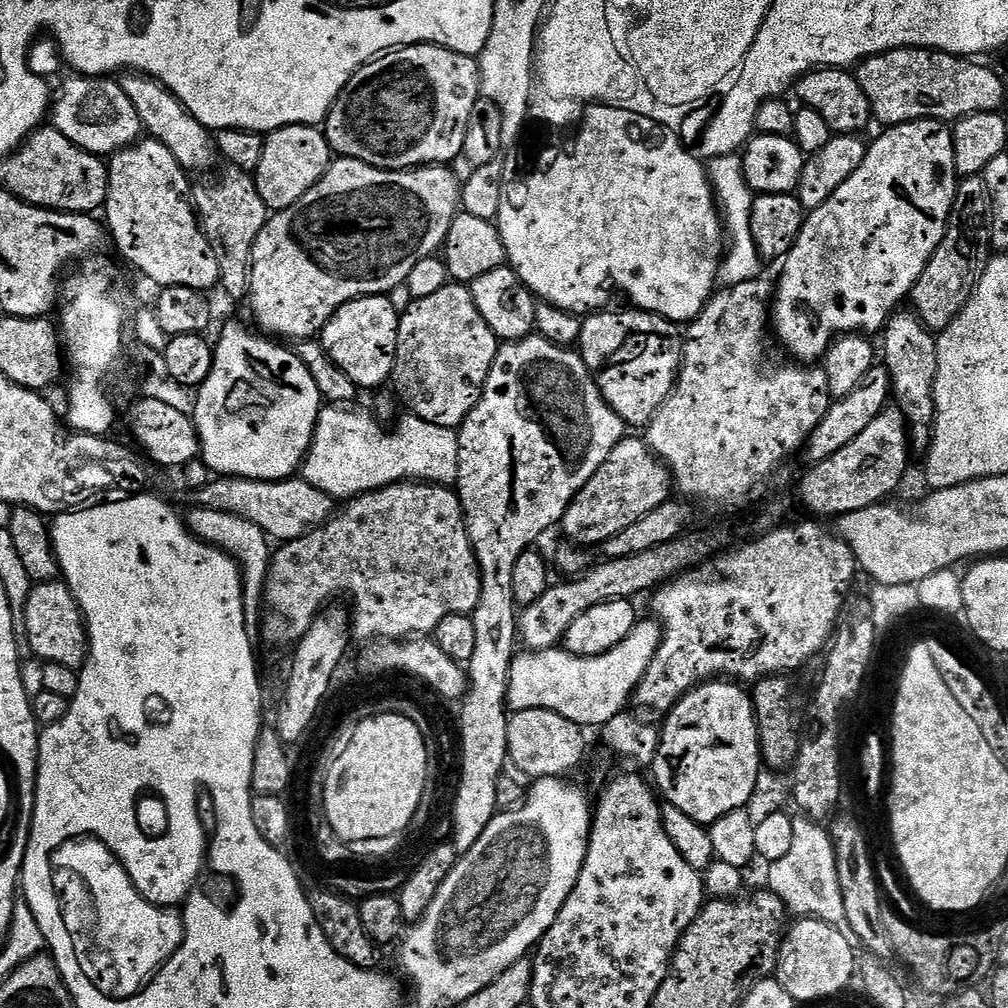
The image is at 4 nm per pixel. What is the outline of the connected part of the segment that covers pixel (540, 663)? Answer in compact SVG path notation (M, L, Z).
M647 619L637 622L614 650L601 656L574 656L560 646L542 652L524 650L513 656L508 679L509 709L554 710L554 714L562 714L562 718L581 726L610 722L629 707L628 700L630 704L660 645L662 629L655 619Z

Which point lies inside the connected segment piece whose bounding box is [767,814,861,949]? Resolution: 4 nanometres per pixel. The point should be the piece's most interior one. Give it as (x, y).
(807, 880)

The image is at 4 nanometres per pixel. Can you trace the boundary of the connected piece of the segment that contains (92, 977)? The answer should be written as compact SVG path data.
M80 872L76 876L80 880L80 892L92 892L92 900L88 896L60 896L60 924L68 928L68 936L72 936L72 964L80 968L80 976L84 976L84 984L96 992L96 996L104 996L108 1004L128 1004L128 1000L140 1000L140 996L148 996L152 988L156 988L156 980L168 972L170 960L180 956L180 941L188 933L188 896L184 900L168 900L168 904L160 904L160 900L152 900L152 896L108 896L112 892L112 884L108 884L108 876L104 880L96 880L92 876L92 884L88 884L88 876Z

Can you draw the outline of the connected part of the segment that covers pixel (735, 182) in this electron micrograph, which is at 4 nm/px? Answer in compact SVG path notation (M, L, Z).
M739 155L723 156L711 161L708 179L712 182L712 191L716 198L726 229L726 251L720 265L720 280L725 285L755 280L761 275L762 261L754 246L754 234L750 234L750 214L754 193L744 177L744 162Z

